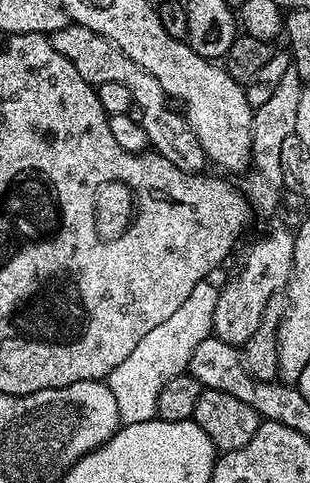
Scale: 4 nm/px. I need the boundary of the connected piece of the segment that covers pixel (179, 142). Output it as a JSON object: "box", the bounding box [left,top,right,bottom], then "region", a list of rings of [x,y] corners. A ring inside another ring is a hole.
{"box":[50,24,208,172],"region":[[[66,24],[59,31],[50,35],[53,48],[65,56],[65,60],[71,62],[73,68],[81,77],[98,88],[101,84],[125,84],[129,88],[132,103],[143,109],[143,120],[141,118],[142,132],[148,143],[155,145],[158,157],[169,160],[182,169],[199,172],[203,165],[208,165],[207,154],[201,148],[197,136],[191,131],[186,117],[169,101],[167,93],[157,84],[157,80],[149,72],[145,72],[125,52],[121,52],[109,40],[105,40],[99,34],[94,34],[89,28],[78,24]]]}

